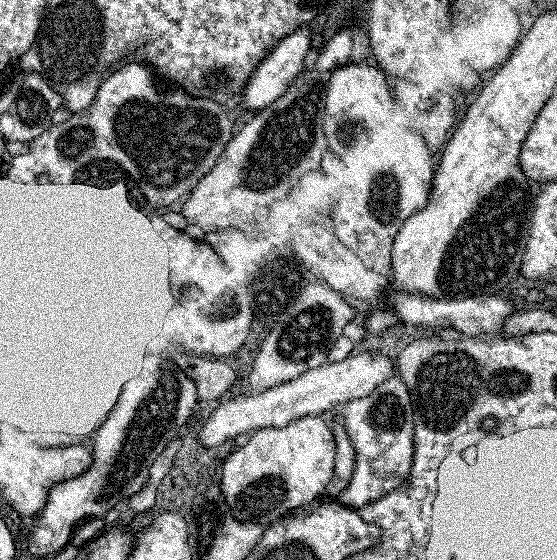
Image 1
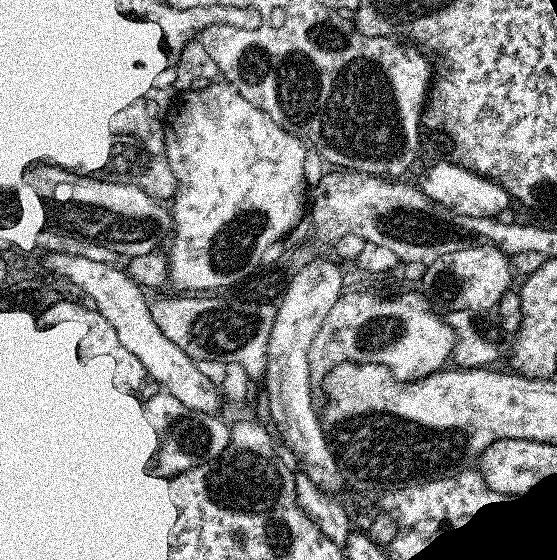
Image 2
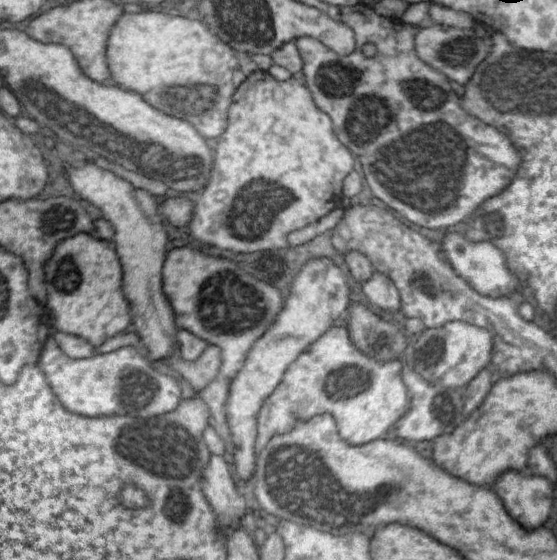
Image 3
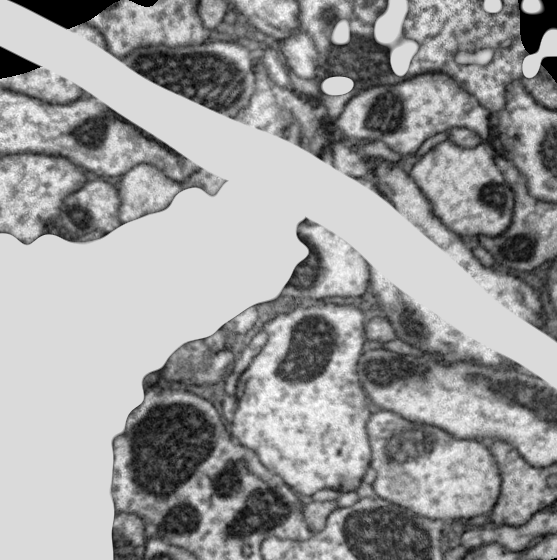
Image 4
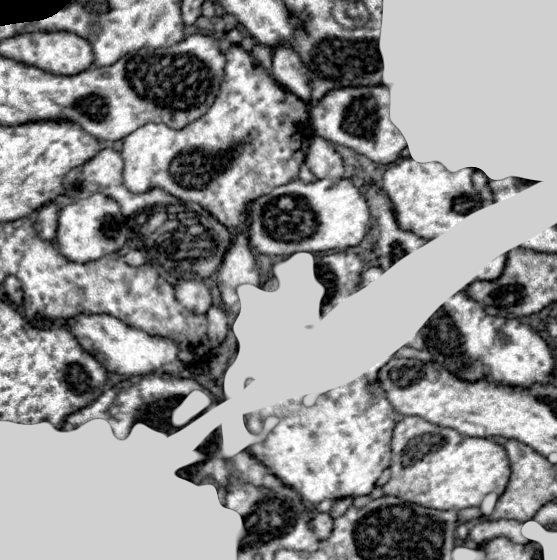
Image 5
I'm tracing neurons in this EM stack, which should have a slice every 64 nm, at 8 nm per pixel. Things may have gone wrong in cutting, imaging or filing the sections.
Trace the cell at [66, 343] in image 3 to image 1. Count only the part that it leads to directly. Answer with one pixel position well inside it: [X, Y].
[344, 465]

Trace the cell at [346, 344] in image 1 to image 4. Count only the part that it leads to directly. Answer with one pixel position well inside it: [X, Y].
[347, 160]

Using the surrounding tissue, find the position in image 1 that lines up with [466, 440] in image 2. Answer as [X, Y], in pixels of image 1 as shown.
[510, 176]

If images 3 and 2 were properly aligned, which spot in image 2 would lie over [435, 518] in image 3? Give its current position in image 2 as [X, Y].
[531, 424]

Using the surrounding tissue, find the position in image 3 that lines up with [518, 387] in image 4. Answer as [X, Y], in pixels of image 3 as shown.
[67, 121]

